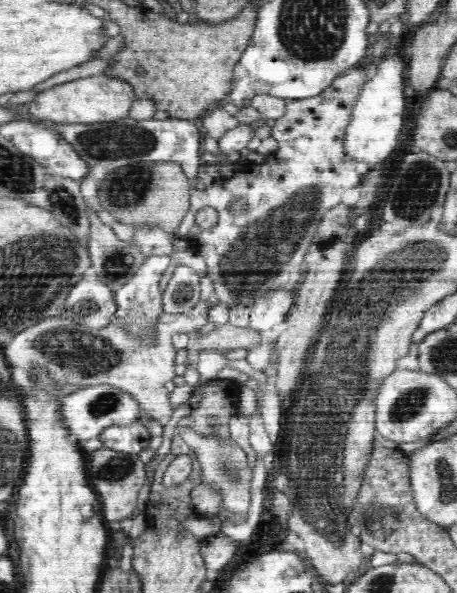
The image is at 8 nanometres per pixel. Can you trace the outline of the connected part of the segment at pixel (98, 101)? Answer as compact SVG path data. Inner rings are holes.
M104 74L79 78L72 82L57 84L38 93L34 100L27 102L25 110L40 120L58 124L92 124L94 122L115 121L129 116L132 103L136 100L134 89L126 81Z

